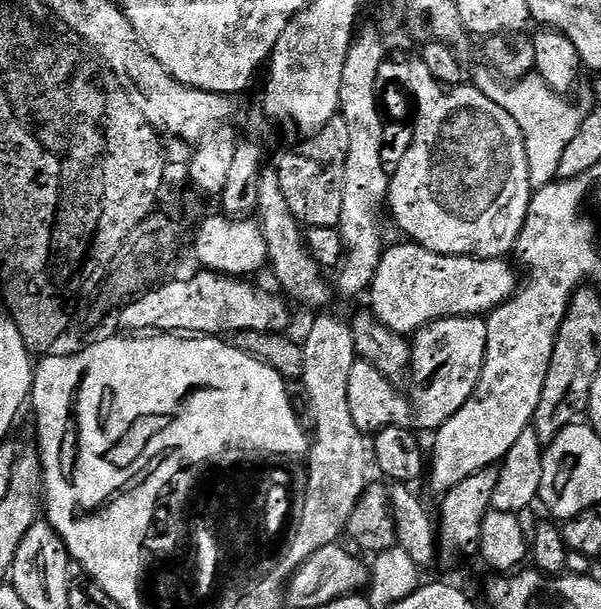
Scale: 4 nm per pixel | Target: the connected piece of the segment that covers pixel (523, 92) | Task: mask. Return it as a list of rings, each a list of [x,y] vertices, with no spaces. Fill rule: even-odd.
[[[480,67],[475,72],[473,85],[481,93],[491,98],[496,105],[503,107],[503,110],[506,110],[507,114],[511,114],[511,118],[519,123],[527,146],[529,180],[535,188],[545,187],[552,183],[557,177],[563,151],[567,150],[568,143],[575,138],[581,125],[582,111],[572,108],[570,99],[553,91],[535,72],[514,84],[504,84],[494,76],[490,69]]]

